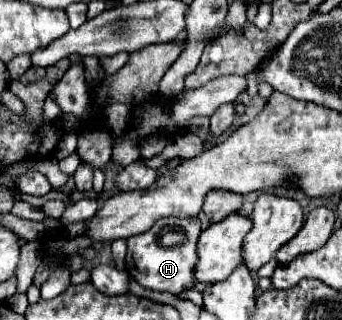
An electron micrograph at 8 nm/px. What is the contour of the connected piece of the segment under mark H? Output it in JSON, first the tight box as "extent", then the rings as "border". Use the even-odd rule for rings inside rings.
{"extent":[127,219,201,295],"border":[[[159,219],[155,227],[141,235],[133,235],[127,239],[127,273],[145,289],[151,291],[167,291],[171,295],[179,295],[183,291],[195,289],[195,269],[197,269],[197,241],[199,241],[201,225],[199,219]]]}

